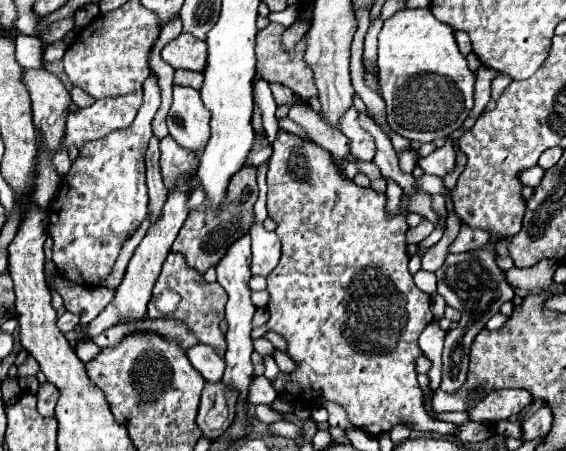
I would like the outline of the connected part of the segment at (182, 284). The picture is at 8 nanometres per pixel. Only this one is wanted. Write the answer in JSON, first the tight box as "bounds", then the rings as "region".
{"bounds":[148,252,228,356],"region":[[[176,252],[168,254],[168,258],[164,260],[164,266],[162,266],[162,272],[154,284],[154,294],[152,294],[152,300],[148,304],[148,318],[152,318],[152,320],[160,318],[160,312],[154,306],[154,298],[164,288],[178,292],[182,296],[182,300],[180,300],[178,310],[174,314],[162,316],[162,318],[172,318],[172,320],[184,322],[186,328],[198,338],[200,344],[212,346],[218,356],[223,356],[226,352],[226,340],[225,335],[220,330],[220,322],[225,318],[225,306],[228,299],[224,288],[218,282],[204,282],[204,274],[198,272],[196,268],[188,266],[188,262],[184,262],[184,256],[176,254]]]}

